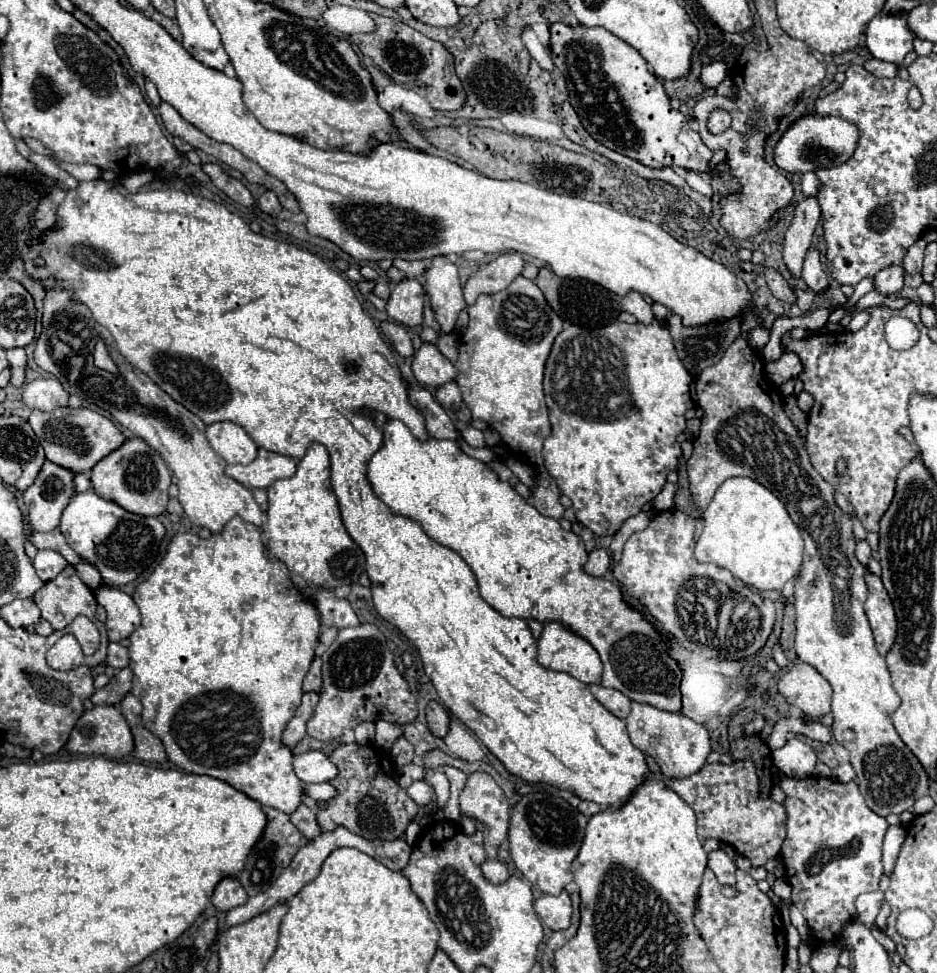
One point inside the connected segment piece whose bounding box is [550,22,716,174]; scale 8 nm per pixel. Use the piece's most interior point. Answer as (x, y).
(622, 105)

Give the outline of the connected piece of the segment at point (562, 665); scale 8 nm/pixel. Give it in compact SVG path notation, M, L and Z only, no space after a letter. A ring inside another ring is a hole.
M558 622L544 626L538 640L538 662L548 670L566 672L584 684L600 684L602 678L598 652Z

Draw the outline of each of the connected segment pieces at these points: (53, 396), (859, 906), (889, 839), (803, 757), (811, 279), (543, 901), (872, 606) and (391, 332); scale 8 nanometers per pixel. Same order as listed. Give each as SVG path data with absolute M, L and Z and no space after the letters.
M38 378L24 386L22 402L28 408L50 412L60 406L68 406L68 392L56 378Z
M876 890L876 892L868 892L868 894L860 894L858 900L856 900L856 910L858 910L858 920L866 926L872 926L876 916L878 916L878 910L880 910L880 904L884 900L884 892Z
M890 826L888 828L886 838L884 838L884 858L882 858L886 876L890 876L892 870L894 870L894 864L896 864L896 858L898 858L898 852L900 852L904 838L906 838L904 826Z
M798 738L772 752L774 766L788 778L810 778L816 768L816 752Z
M810 248L810 252L804 258L804 268L802 268L802 278L812 288L814 292L824 292L828 288L828 278L820 262L820 252L818 248Z
M562 892L558 896L540 896L538 900L534 900L534 912L550 930L566 930L572 916L568 892Z
M866 570L866 586L868 586L868 600L864 602L864 610L870 620L878 652L882 656L886 656L894 644L894 638L896 638L894 608L892 608L892 602L888 598L884 586L882 586L880 576Z
M382 322L380 330L384 332L384 336L390 340L390 344L394 346L394 350L400 356L412 356L414 354L410 334L408 334L408 330L404 326L400 326L396 322Z

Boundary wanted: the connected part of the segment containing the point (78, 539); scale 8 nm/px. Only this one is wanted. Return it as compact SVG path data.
M94 490L74 494L62 512L60 532L74 552L98 568L106 586L124 586L134 582L138 574L154 560L166 528L158 518L132 514L112 500L104 500Z

